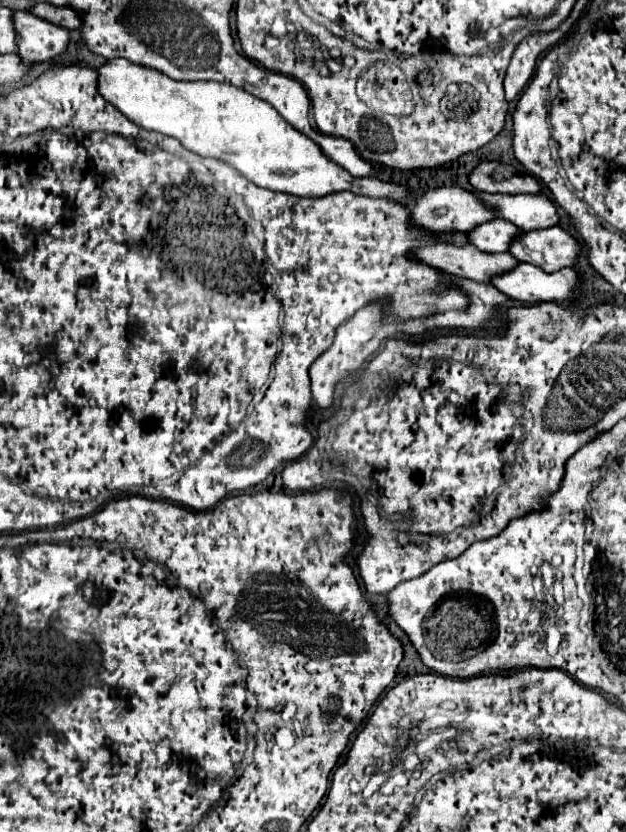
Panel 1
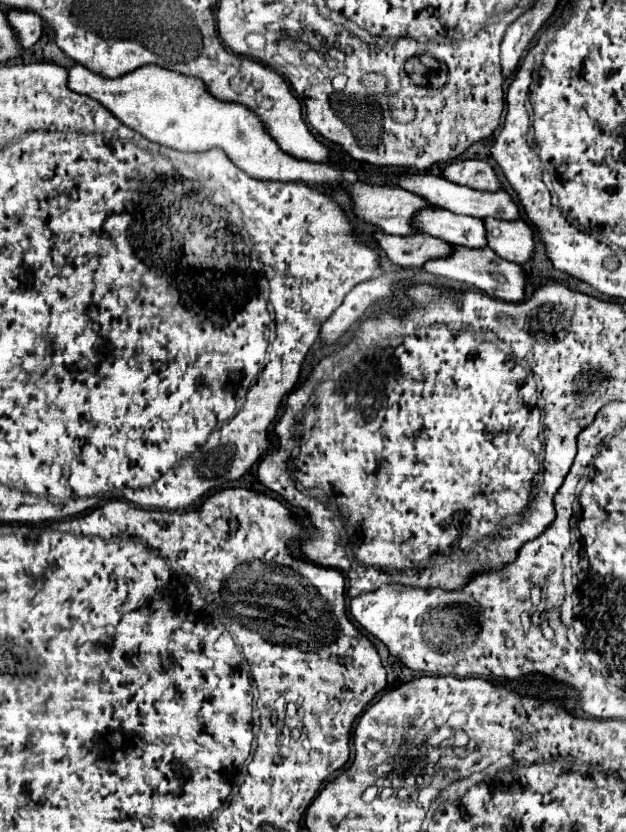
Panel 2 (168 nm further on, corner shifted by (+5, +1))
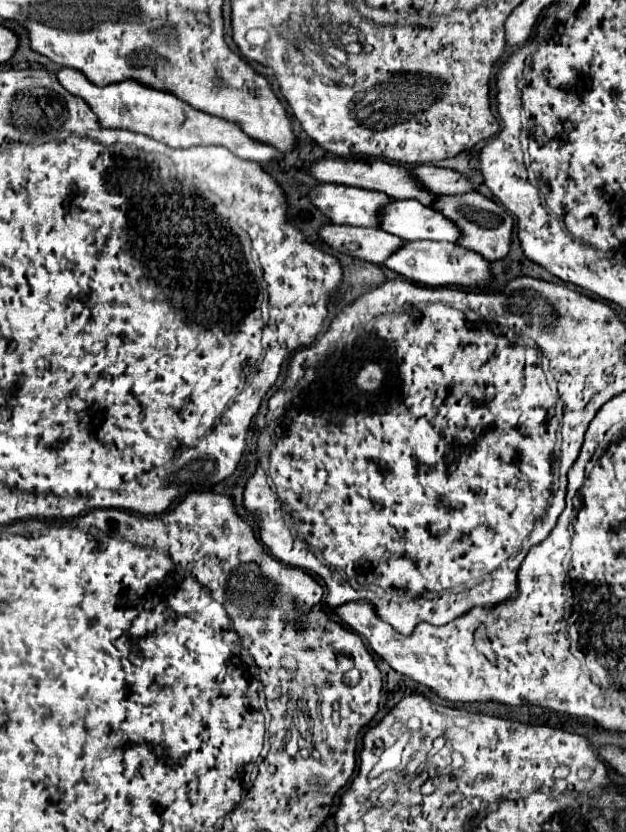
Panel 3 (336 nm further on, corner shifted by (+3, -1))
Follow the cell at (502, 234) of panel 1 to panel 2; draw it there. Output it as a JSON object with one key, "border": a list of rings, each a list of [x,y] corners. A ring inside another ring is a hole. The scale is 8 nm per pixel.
{"border":[[[420,209],[414,217],[414,231],[444,239],[446,243],[484,247],[484,223],[476,217],[454,215],[444,209]]]}

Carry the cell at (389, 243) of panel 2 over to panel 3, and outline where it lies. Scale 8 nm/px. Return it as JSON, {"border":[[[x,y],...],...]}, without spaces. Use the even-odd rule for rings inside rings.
{"border":[[[326,225],[320,229],[318,235],[336,251],[350,253],[352,257],[360,257],[372,263],[384,263],[406,245],[406,241],[402,241],[400,237],[370,227]]]}

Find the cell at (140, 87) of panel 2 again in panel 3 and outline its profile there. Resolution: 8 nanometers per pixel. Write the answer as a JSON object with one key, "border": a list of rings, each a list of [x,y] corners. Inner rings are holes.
{"border":[[[60,69],[58,81],[66,91],[82,97],[90,105],[90,109],[96,113],[102,127],[128,129],[134,133],[142,133],[142,135],[156,139],[174,149],[178,149],[178,147],[188,149],[188,147],[196,147],[196,145],[222,145],[222,147],[230,149],[236,157],[246,159],[246,161],[256,161],[260,165],[272,163],[282,157],[282,153],[278,149],[248,137],[240,129],[238,123],[198,111],[192,105],[188,105],[186,101],[178,99],[176,95],[166,93],[162,89],[142,85],[136,79],[126,79],[126,81],[120,81],[118,85],[106,85],[106,89],[98,89],[90,79],[84,77],[84,73],[78,73],[78,69]]]}

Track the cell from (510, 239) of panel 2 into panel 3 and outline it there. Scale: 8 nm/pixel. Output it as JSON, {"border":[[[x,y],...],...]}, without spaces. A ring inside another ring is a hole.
{"border":[[[474,191],[466,195],[444,195],[442,201],[436,203],[436,209],[450,217],[462,229],[462,247],[478,251],[490,261],[500,261],[508,257],[512,245],[512,217],[502,205]]]}

